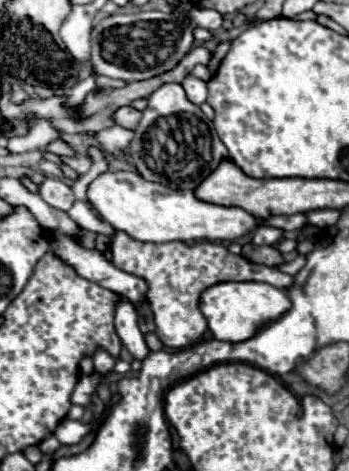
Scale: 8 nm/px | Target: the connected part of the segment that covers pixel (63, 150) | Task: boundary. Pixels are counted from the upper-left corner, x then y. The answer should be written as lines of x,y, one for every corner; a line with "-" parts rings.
51,140
45,150
47,152
53,152
57,156
75,156
75,150
65,140

